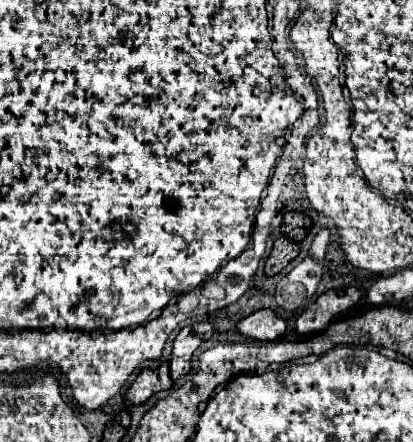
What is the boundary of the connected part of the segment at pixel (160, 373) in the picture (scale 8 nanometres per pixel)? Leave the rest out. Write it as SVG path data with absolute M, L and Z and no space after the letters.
M161 363L157 369L143 369L123 397L125 397L125 403L143 405L151 395L171 387L173 387L173 381L169 377L169 367L167 363Z

